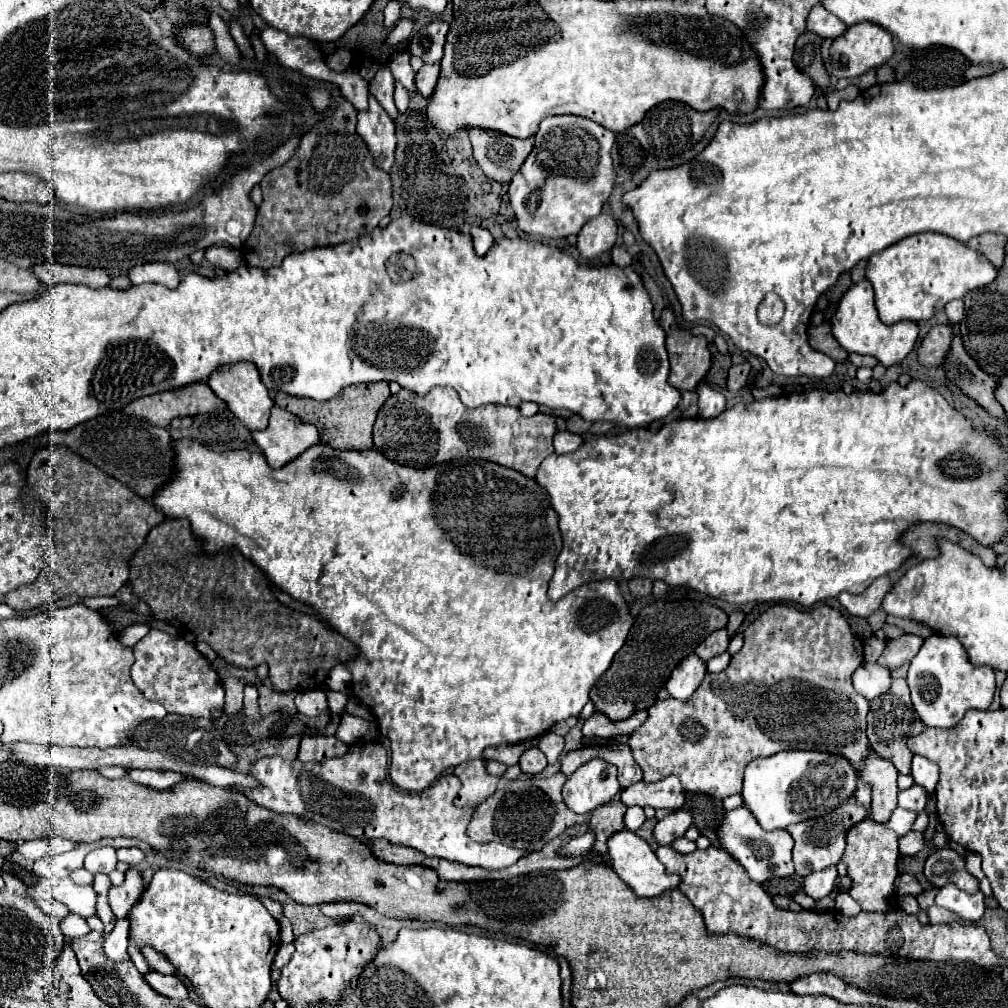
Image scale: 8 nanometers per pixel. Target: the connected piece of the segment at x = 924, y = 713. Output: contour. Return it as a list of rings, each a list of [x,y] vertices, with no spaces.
[[[932,635],[924,641],[918,655],[910,661],[906,681],[912,691],[914,709],[926,727],[954,727],[968,709],[988,709],[996,691],[994,669],[972,665],[964,645],[944,635]]]

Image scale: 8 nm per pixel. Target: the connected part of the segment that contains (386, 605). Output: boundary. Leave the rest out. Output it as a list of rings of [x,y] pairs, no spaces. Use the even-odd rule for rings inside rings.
[[[178,439],[174,443],[176,447],[176,473],[174,473],[174,479],[164,485],[160,489],[160,493],[154,495],[152,503],[166,515],[166,517],[176,517],[176,519],[188,519],[192,529],[196,531],[196,535],[200,535],[204,539],[204,549],[208,551],[220,551],[222,547],[236,547],[244,557],[252,559],[274,583],[276,587],[280,587],[282,591],[286,591],[288,595],[292,595],[296,601],[302,601],[310,607],[314,607],[324,619],[328,619],[328,623],[332,627],[336,627],[346,639],[350,639],[358,649],[360,649],[360,655],[346,663],[348,671],[352,671],[354,675],[354,683],[350,685],[350,691],[352,691],[352,697],[356,697],[360,703],[364,703],[366,707],[370,707],[376,715],[376,723],[378,723],[378,729],[384,737],[390,739],[390,747],[392,747],[392,757],[390,757],[390,779],[394,785],[398,785],[400,789],[404,791],[412,791],[412,793],[420,793],[424,791],[426,787],[430,787],[446,767],[456,767],[468,759],[480,759],[482,757],[482,751],[486,747],[496,747],[500,743],[522,743],[526,739],[532,739],[532,737],[538,737],[542,733],[546,733],[552,725],[572,717],[572,715],[578,715],[580,709],[590,701],[588,693],[590,693],[590,687],[600,679],[600,675],[610,667],[616,651],[624,645],[626,637],[628,637],[628,631],[634,623],[634,617],[630,615],[630,607],[628,603],[624,601],[624,595],[618,587],[616,581],[612,579],[604,579],[604,581],[592,581],[592,583],[584,583],[582,587],[574,589],[572,593],[564,595],[560,601],[552,603],[548,599],[548,583],[552,579],[552,573],[554,573],[554,565],[556,565],[556,557],[562,549],[562,543],[560,543],[560,527],[558,527],[558,517],[556,517],[556,511],[552,509],[550,501],[548,501],[548,493],[544,493],[540,489],[540,485],[534,481],[534,479],[528,479],[524,477],[520,471],[516,469],[508,469],[508,467],[502,467],[498,463],[488,463],[488,461],[482,461],[482,459],[454,459],[454,461],[448,461],[448,463],[442,463],[442,465],[434,465],[434,467],[428,467],[428,469],[412,469],[412,467],[404,467],[404,465],[396,465],[394,461],[386,461],[386,457],[378,451],[378,449],[362,449],[362,451],[356,451],[356,449],[334,449],[330,445],[324,445],[324,443],[316,443],[312,445],[310,449],[306,449],[306,453],[302,453],[300,457],[296,457],[294,461],[290,461],[288,465],[280,467],[280,469],[272,469],[268,463],[266,463],[266,457],[262,453],[250,453],[246,449],[238,449],[238,451],[228,451],[228,453],[216,453],[216,451],[210,451],[206,449],[204,445],[200,445],[198,441],[194,439]]]

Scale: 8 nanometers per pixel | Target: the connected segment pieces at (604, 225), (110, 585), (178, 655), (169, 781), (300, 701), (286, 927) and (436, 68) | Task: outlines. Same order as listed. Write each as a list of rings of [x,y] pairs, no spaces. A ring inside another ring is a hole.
[[[610,213],[592,217],[578,233],[578,251],[586,259],[594,259],[604,251],[610,251],[616,241],[616,219]]]
[[[50,445],[40,447],[28,467],[28,481],[32,499],[40,497],[52,511],[52,535],[56,543],[56,551],[50,563],[40,571],[34,583],[24,585],[6,595],[6,605],[14,609],[34,609],[44,603],[54,603],[70,595],[78,597],[104,597],[114,595],[128,581],[128,565],[132,555],[144,545],[146,535],[152,527],[164,521],[164,515],[146,499],[142,499],[136,491],[128,489],[128,485],[118,483],[114,477],[108,477],[102,469],[96,469],[90,461],[84,461],[78,453],[72,453],[66,445]]]
[[[150,629],[150,633],[134,645],[134,657],[136,661],[130,673],[136,687],[146,699],[160,701],[168,713],[212,719],[212,709],[224,707],[224,687],[218,679],[218,673],[184,637],[172,637],[166,631]]]
[[[130,769],[132,781],[140,785],[148,785],[152,789],[170,789],[174,783],[186,779],[176,771],[154,771],[154,769]]]
[[[308,689],[308,691],[298,691],[296,695],[296,709],[306,715],[306,717],[316,717],[324,709],[328,709],[328,701],[322,689]]]
[[[280,917],[280,919],[278,919],[278,925],[280,925],[280,937],[282,937],[282,943],[292,943],[292,941],[294,941],[292,923],[290,923],[286,917]]]
[[[422,65],[422,69],[416,73],[416,89],[424,95],[424,97],[430,97],[432,91],[434,91],[434,85],[438,81],[438,75],[440,75],[440,65]]]

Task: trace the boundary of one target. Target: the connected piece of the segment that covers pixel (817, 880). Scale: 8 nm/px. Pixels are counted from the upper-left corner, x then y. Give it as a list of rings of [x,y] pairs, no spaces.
[[[828,867],[828,869],[822,869],[822,871],[816,871],[816,873],[810,873],[804,877],[804,891],[812,897],[812,899],[822,899],[826,897],[834,885],[836,885],[836,867]]]

